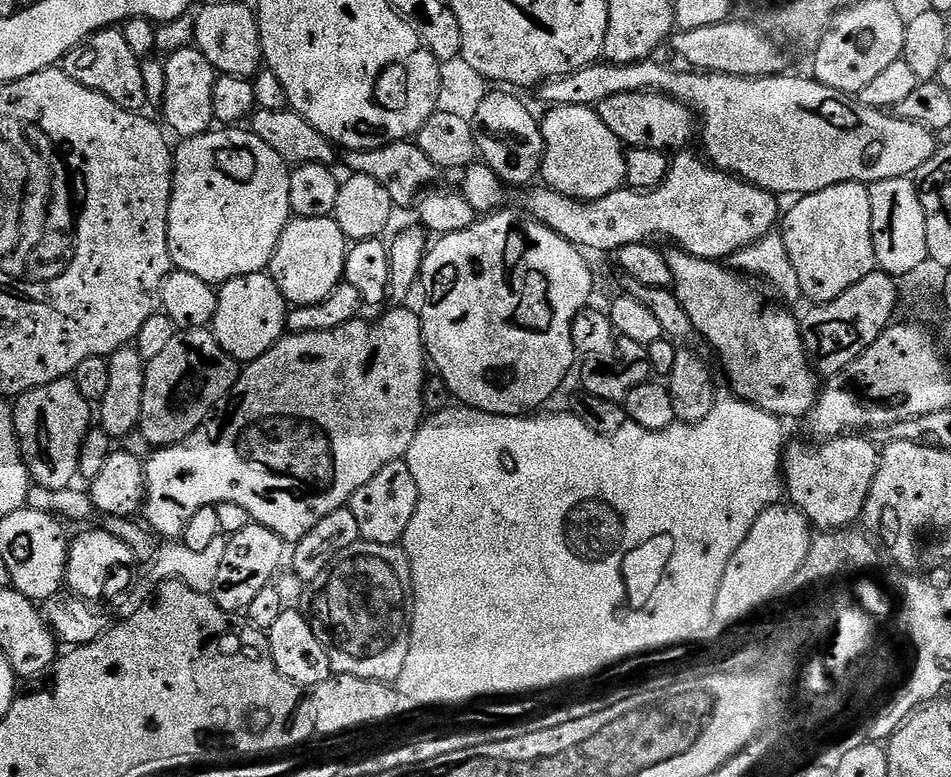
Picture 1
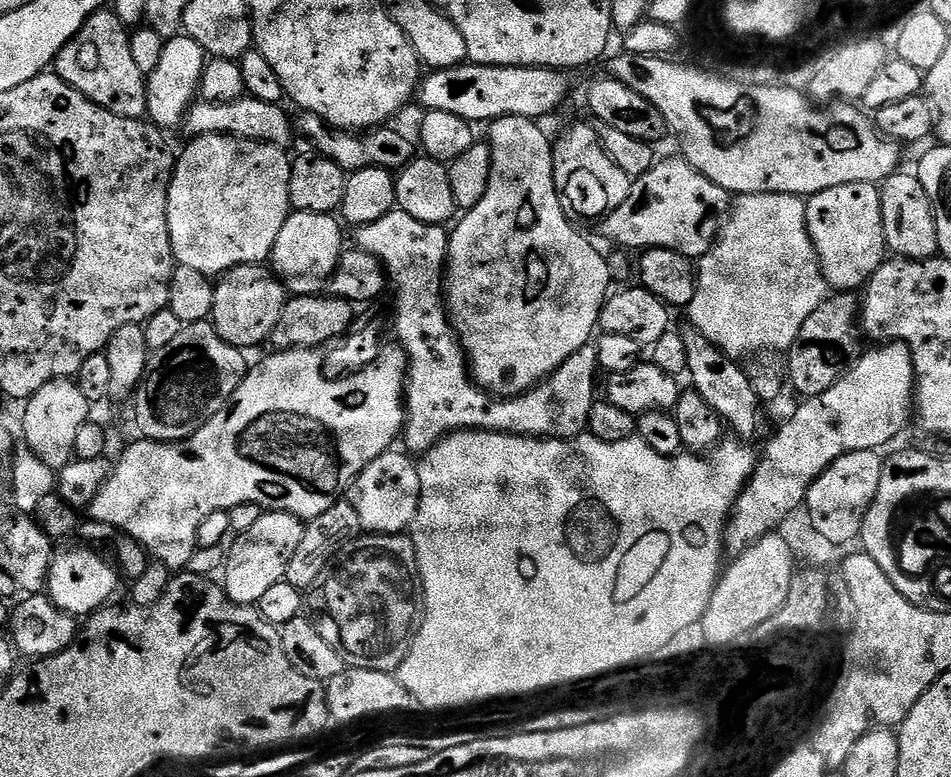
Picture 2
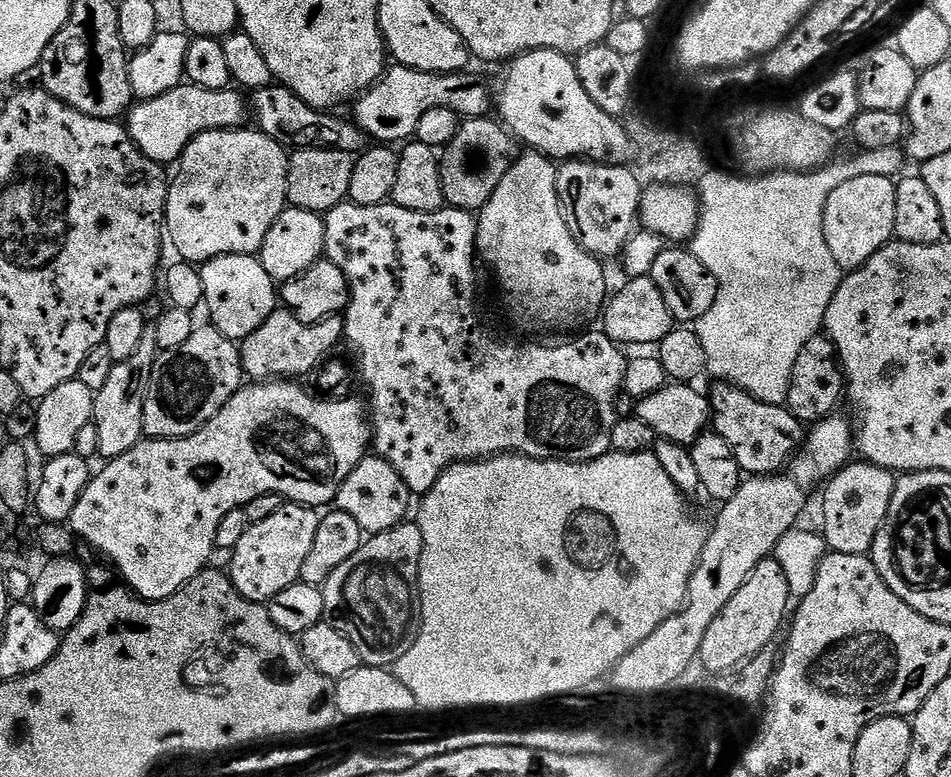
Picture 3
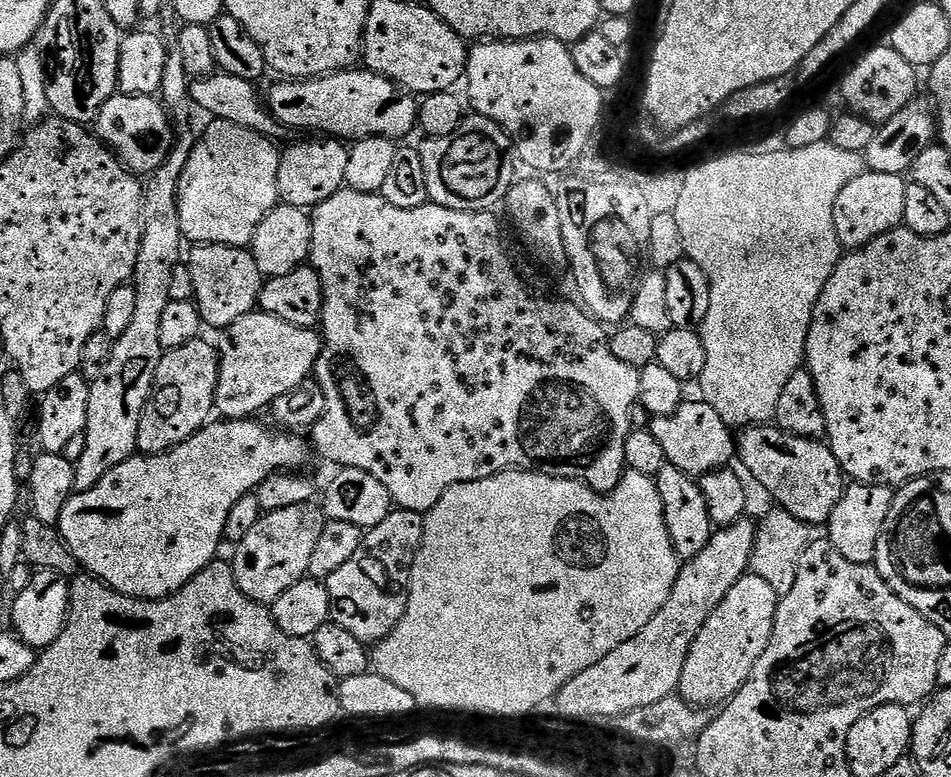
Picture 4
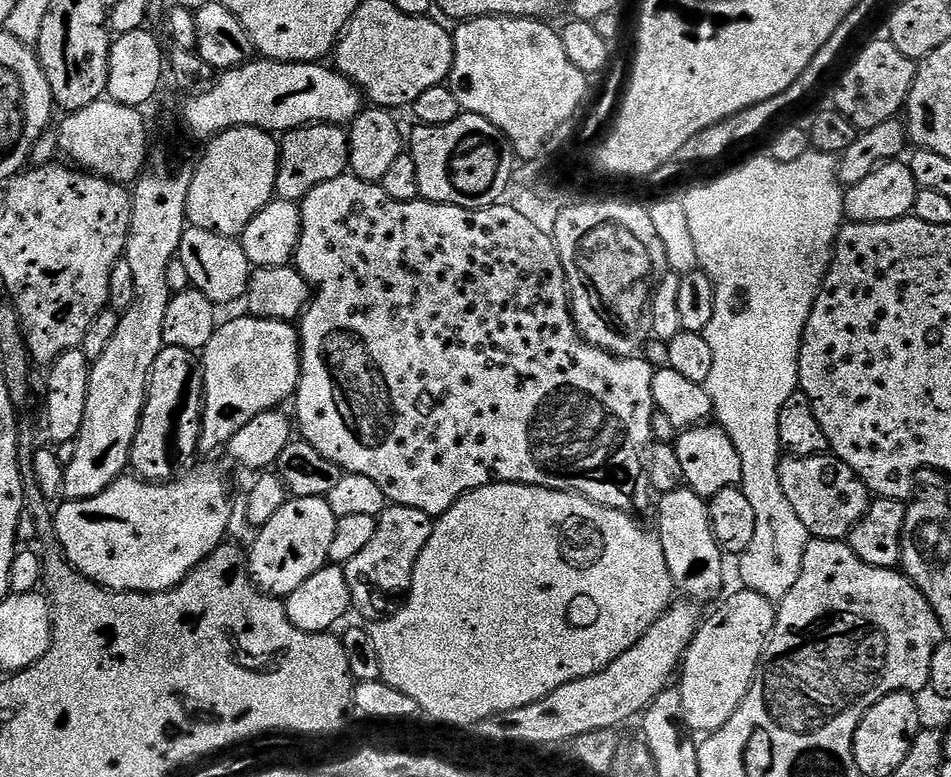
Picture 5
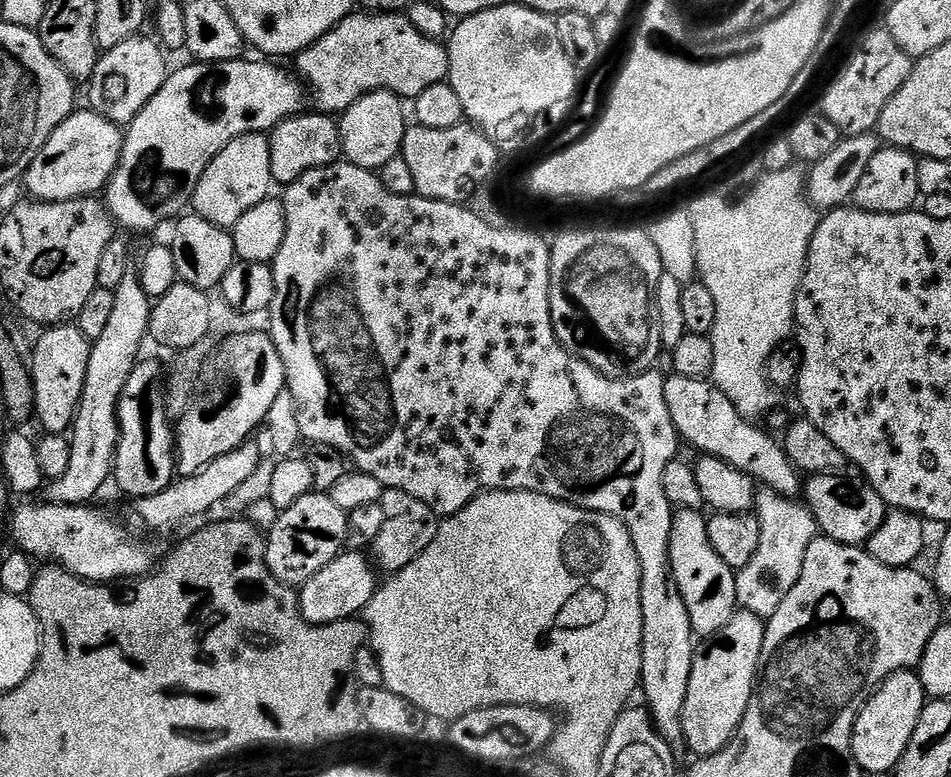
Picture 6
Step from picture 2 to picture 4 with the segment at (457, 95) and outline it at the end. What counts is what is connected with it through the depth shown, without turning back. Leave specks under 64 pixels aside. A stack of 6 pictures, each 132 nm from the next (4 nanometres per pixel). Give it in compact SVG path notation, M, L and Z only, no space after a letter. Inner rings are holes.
M360 66L311 80L284 78L279 82L266 92L266 103L277 125L283 127L317 128L317 133L348 142L365 136L397 138L418 124L417 97L382 74Z

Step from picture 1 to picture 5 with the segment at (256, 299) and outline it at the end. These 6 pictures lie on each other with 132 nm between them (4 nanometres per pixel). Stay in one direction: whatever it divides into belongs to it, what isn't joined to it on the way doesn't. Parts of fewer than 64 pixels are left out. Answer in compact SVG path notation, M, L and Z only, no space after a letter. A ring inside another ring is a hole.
M191 226L185 227L180 243L178 259L186 266L188 283L197 288L213 305L232 304L241 299L248 289L248 277L252 275L253 265L248 263L246 250L242 250L239 239L223 236L210 230Z

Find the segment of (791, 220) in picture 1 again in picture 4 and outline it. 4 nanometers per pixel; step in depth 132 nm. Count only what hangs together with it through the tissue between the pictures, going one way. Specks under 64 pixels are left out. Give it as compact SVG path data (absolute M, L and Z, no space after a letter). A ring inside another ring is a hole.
M864 171L858 178L842 186L842 194L834 202L834 230L845 249L863 248L869 241L894 231L904 223L906 190L904 176Z

